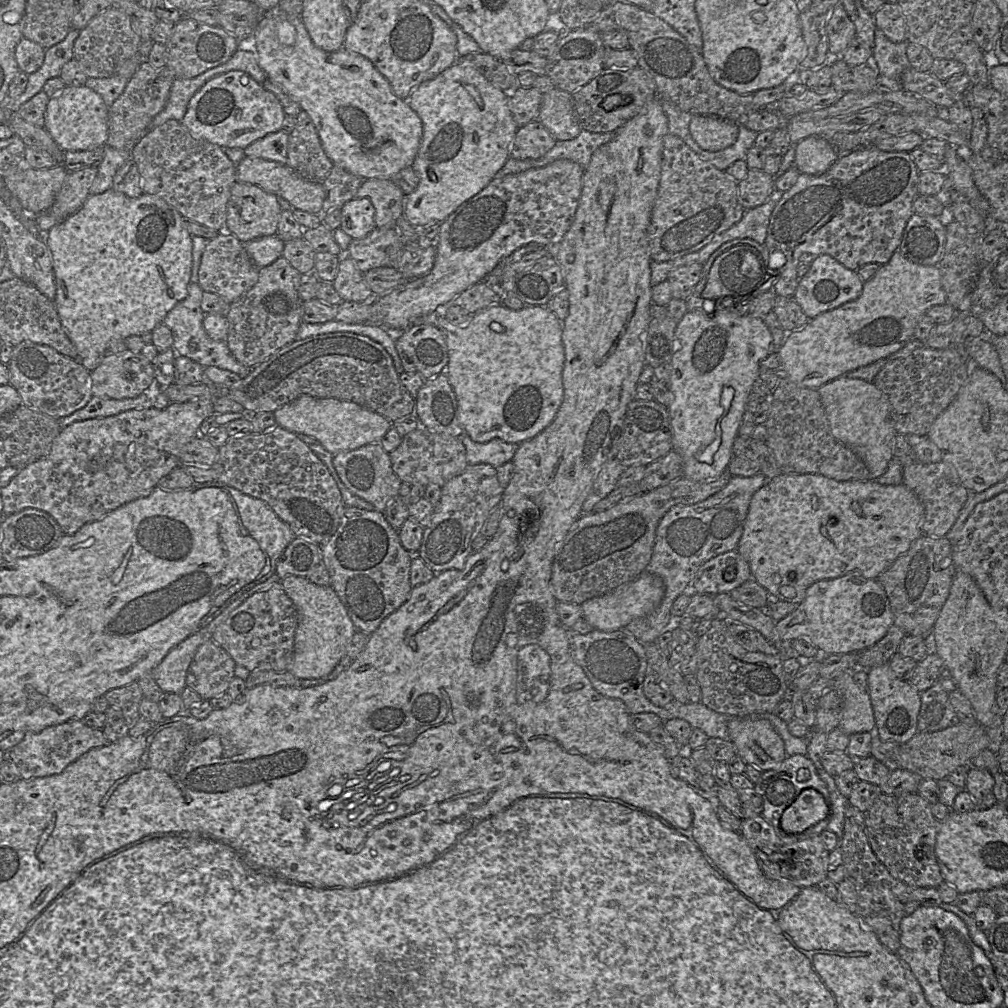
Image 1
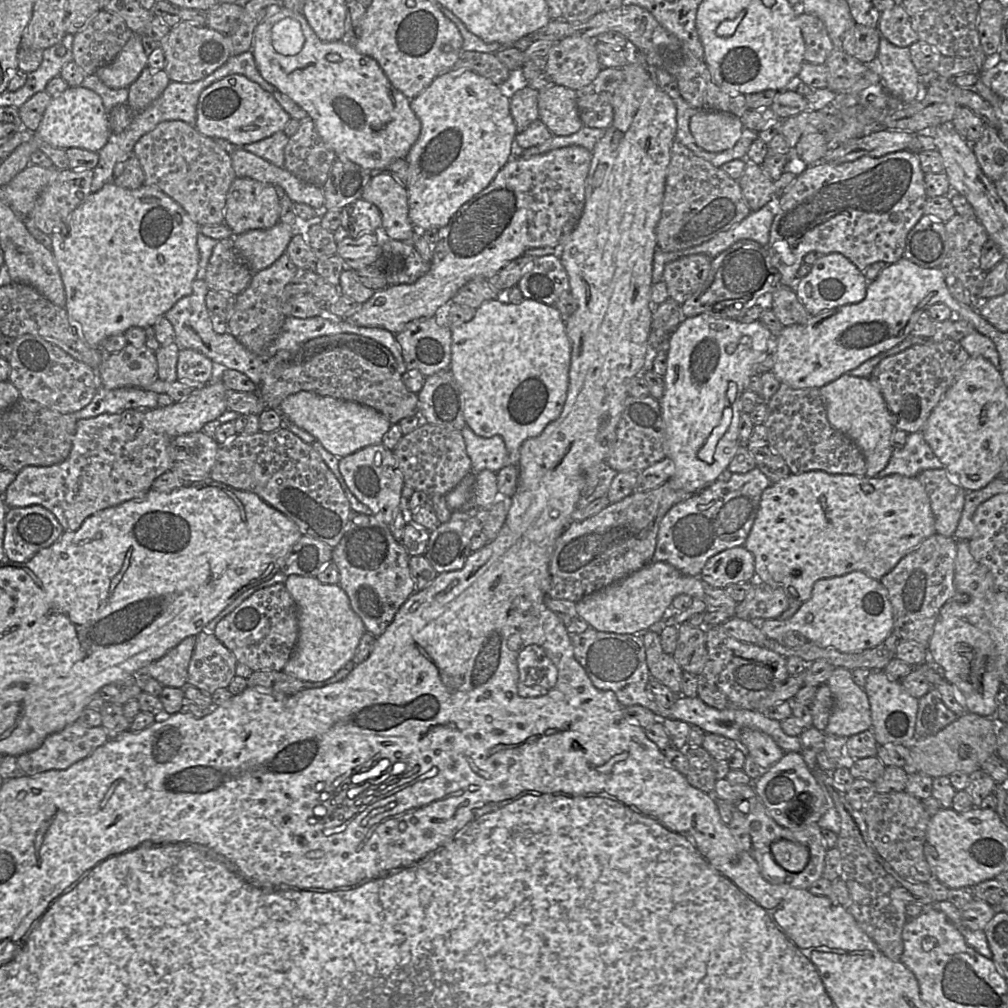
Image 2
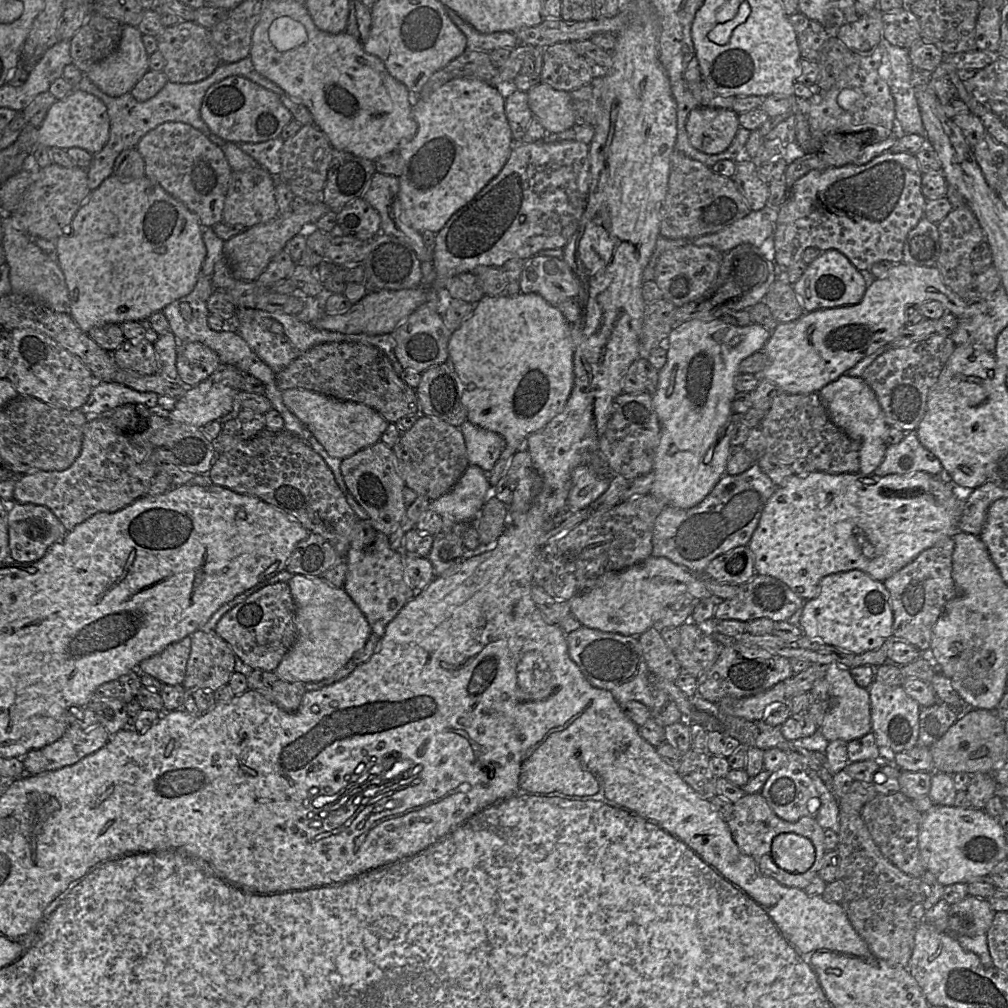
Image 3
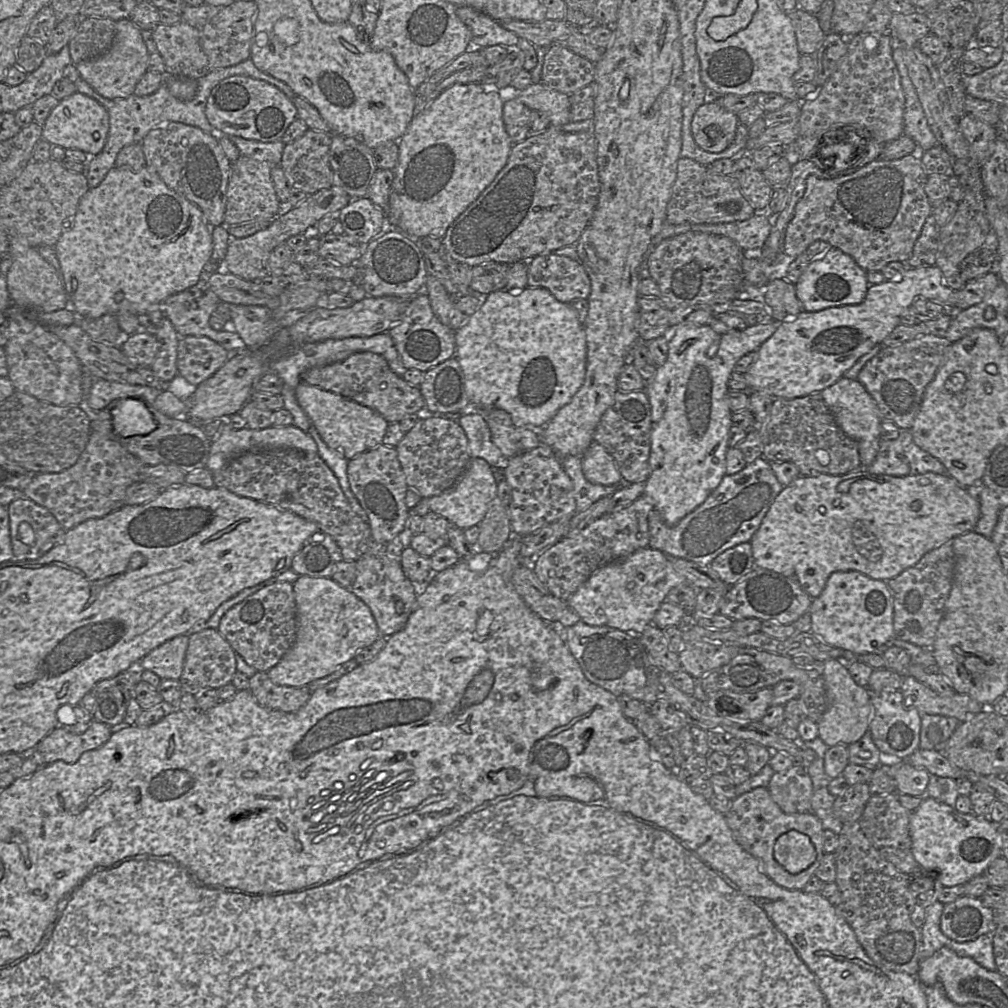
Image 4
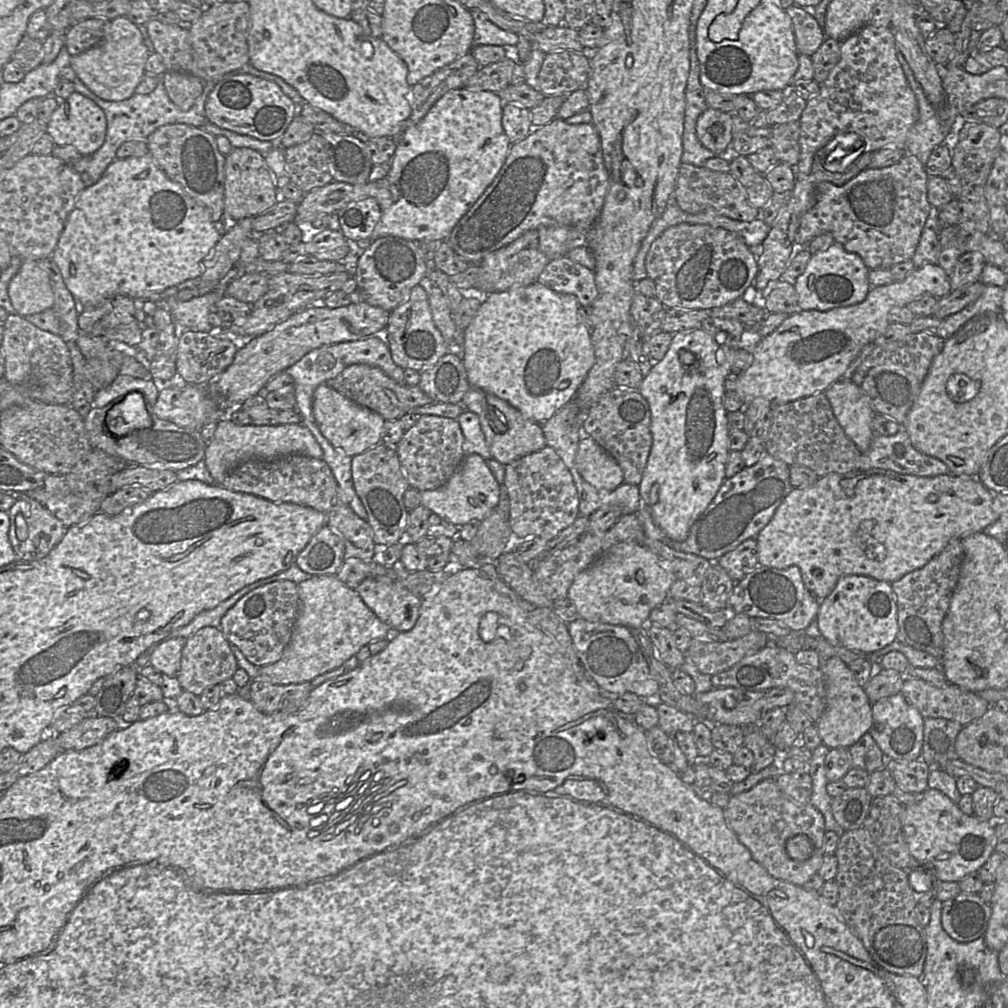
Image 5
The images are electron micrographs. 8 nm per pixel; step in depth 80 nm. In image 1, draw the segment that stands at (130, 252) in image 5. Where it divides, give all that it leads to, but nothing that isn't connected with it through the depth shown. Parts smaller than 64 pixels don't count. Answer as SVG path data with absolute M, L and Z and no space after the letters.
M113 188L96 195L89 195L83 205L59 224L47 231L46 244L52 256L52 266L56 283L54 305L62 327L78 352L78 361L89 371L96 369L113 341L124 340L131 335L142 335L151 332L163 322L167 313L188 295L192 270L192 236L184 226L183 216L162 198L142 193L139 197L130 198Z

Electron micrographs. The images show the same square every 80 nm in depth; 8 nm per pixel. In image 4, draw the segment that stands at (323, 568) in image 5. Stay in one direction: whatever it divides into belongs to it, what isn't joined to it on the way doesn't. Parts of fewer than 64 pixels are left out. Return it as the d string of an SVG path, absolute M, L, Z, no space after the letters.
M318 530L295 555L290 569L300 576L331 577L334 564L341 560L341 551L334 539Z

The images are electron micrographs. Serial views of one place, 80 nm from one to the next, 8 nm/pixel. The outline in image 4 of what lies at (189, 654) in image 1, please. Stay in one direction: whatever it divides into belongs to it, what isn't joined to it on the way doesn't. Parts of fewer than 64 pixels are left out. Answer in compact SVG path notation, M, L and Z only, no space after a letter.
M180 635L166 641L152 650L142 660L140 666L157 674L162 679L180 679L189 645L189 636Z

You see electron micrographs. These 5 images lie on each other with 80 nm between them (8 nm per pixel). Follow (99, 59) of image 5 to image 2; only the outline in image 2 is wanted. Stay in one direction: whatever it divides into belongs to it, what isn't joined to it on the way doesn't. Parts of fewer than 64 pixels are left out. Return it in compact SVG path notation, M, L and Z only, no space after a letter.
M134 33L112 62L97 69L95 75L107 87L128 88L148 66L141 36Z

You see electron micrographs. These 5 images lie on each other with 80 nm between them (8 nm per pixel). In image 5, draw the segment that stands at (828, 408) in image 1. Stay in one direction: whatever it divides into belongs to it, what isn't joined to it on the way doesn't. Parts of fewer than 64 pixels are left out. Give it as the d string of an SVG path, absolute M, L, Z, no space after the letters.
M841 378L824 394L847 437L861 453L868 451L875 435L872 422L876 415L869 396L852 380Z

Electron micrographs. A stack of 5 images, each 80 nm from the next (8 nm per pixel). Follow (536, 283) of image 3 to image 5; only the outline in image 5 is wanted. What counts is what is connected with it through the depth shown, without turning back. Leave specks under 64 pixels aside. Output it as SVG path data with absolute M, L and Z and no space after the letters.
M567 255L551 260L536 282L555 292L576 296L581 306L591 306L598 295L594 271Z

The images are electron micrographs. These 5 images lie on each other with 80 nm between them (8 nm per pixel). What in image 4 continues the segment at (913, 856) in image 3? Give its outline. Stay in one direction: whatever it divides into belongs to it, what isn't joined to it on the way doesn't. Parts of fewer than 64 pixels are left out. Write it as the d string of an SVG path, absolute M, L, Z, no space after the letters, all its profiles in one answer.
M897 793L871 795L859 819L863 833L880 855L892 863L898 871L908 875L917 872L921 867L912 853L909 833L911 812L900 803Z

